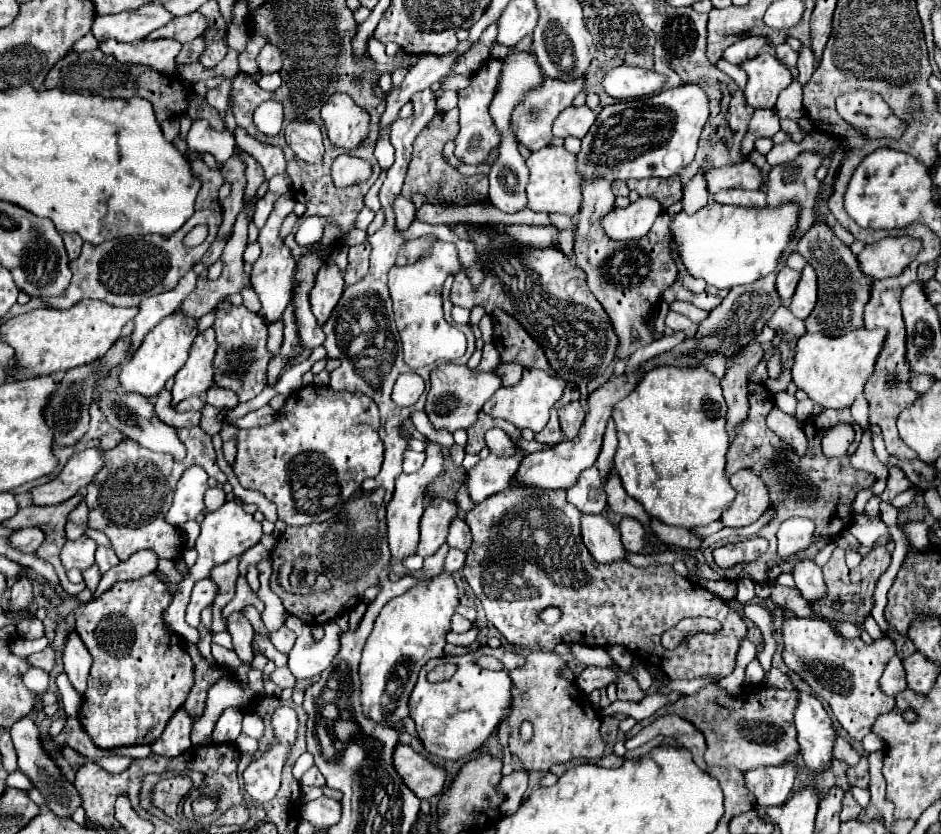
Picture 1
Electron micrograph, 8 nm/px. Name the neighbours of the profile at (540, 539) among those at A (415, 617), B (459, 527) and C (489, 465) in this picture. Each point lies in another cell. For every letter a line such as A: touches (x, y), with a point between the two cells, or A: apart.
A: touches (464, 561)
B: touches (471, 535)
C: touches (491, 497)

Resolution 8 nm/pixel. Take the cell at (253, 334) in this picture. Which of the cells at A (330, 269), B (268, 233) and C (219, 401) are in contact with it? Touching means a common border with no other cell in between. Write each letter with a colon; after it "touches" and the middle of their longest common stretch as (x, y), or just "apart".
A: apart
B: touches (261, 320)
C: touches (229, 390)

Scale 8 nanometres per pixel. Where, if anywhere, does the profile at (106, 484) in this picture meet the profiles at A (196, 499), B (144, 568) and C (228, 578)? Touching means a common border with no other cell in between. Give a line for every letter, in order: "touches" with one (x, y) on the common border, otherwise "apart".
A: touches (175, 489)
B: touches (143, 549)
C: apart

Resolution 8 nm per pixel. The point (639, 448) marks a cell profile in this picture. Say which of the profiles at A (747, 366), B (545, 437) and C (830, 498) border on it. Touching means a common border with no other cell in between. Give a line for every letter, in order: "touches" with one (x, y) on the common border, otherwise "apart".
A: touches (726, 412)
B: apart
C: touches (726, 460)

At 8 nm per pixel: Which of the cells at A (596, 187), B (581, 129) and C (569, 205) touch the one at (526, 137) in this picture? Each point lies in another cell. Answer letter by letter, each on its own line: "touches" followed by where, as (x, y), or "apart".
A: apart
B: touches (556, 118)
C: touches (542, 148)

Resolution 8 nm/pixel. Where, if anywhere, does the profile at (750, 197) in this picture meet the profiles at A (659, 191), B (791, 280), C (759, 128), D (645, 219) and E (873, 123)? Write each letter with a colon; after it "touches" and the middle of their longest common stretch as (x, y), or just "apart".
A: apart
B: apart
C: apart
D: apart
E: apart

